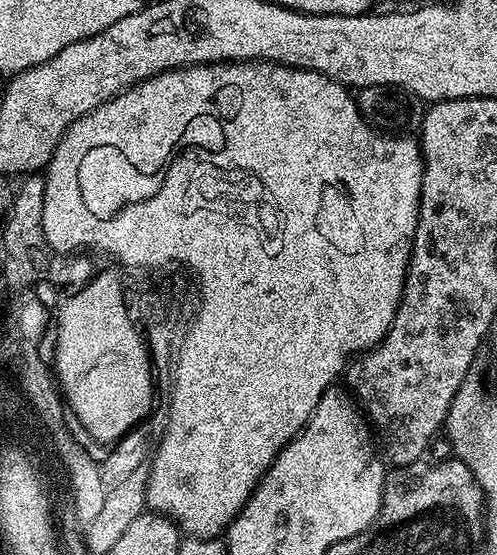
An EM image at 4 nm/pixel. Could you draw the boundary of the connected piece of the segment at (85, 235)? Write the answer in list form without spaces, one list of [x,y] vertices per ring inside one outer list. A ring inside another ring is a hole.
[[[242,61],[240,63],[197,63],[194,67],[179,67],[175,71],[164,71],[158,75],[153,75],[150,79],[145,79],[141,83],[136,83],[134,87],[122,91],[111,101],[99,105],[99,109],[79,117],[79,121],[72,123],[57,142],[57,147],[49,159],[49,166],[44,172],[45,192],[43,193],[43,221],[41,222],[45,226],[46,235],[49,235],[53,244],[57,244],[57,247],[66,248],[76,247],[78,244],[94,243],[100,247],[108,247],[117,255],[121,255],[122,259],[128,259],[130,263],[164,262],[166,259],[181,259],[193,266],[193,270],[201,278],[202,286],[205,287],[206,297],[200,301],[200,319],[191,324],[190,327],[193,332],[184,346],[184,352],[180,359],[177,392],[173,405],[173,421],[169,425],[168,434],[165,434],[165,438],[156,444],[155,450],[152,452],[152,463],[149,466],[149,480],[145,494],[148,510],[159,515],[165,515],[168,519],[173,520],[186,536],[195,539],[211,539],[220,536],[228,528],[235,516],[240,515],[243,505],[249,500],[251,493],[257,488],[261,478],[264,477],[267,469],[275,461],[277,454],[305,428],[311,413],[315,413],[315,409],[326,389],[334,386],[340,380],[337,379],[340,375],[342,378],[343,372],[348,368],[354,357],[378,346],[382,337],[388,333],[395,313],[401,304],[401,294],[405,288],[405,274],[409,272],[409,258],[413,252],[413,238],[417,232],[417,218],[421,212],[421,182],[423,181],[425,160],[421,158],[420,142],[416,138],[408,139],[407,136],[409,135],[405,133],[382,133],[364,118],[350,88],[344,87],[341,83],[336,83],[333,79],[328,79],[323,73],[308,71],[302,67],[288,67],[282,63]],[[135,151],[157,151],[157,153],[161,153],[161,161],[151,161],[149,165],[167,167],[167,169],[161,169],[163,173],[155,173],[155,177],[151,177],[151,179],[141,177],[141,173],[139,173],[141,163],[139,163],[139,155]],[[87,171],[93,171],[97,175],[101,171],[111,171],[111,175],[117,175],[117,183],[113,179],[111,185],[107,183],[107,187],[105,185],[97,187],[101,191],[93,191],[89,195],[101,195],[101,197],[85,199]]]

